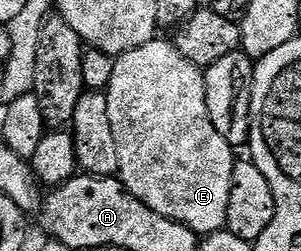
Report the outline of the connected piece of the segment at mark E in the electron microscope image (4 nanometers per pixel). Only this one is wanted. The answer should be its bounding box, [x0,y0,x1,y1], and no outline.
[106,38,236,234]

